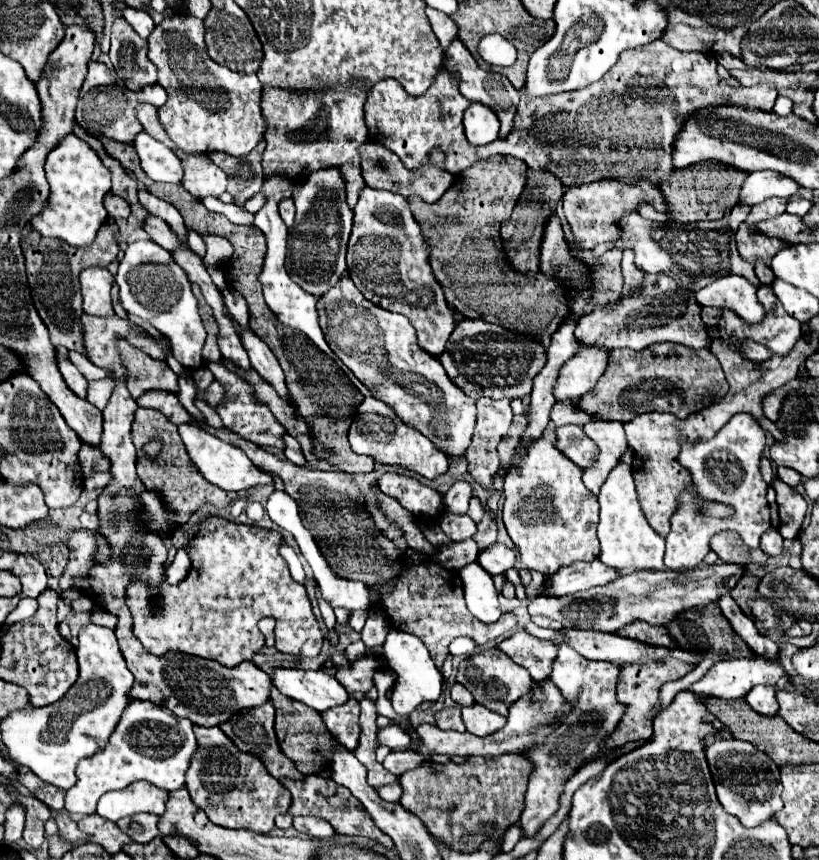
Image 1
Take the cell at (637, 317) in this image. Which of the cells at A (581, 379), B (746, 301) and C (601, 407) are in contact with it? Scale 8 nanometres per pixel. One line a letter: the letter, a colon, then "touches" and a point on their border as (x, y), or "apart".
A: touches (596, 347)
B: touches (700, 300)
C: touches (658, 343)

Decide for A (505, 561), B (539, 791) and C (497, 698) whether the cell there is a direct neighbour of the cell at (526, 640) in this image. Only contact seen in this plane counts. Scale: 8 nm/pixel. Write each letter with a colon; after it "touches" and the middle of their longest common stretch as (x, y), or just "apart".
A: apart
B: touches (553, 661)
C: touches (516, 663)

